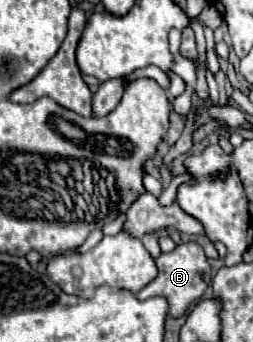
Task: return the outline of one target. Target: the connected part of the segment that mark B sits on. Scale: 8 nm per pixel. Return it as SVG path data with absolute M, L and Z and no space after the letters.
M183 242L173 252L161 254L155 262L159 268L159 276L155 280L151 280L141 292L137 292L137 298L161 296L169 302L169 316L181 318L191 304L199 302L203 298L207 284L211 282L211 266L207 262L207 256L199 244Z

